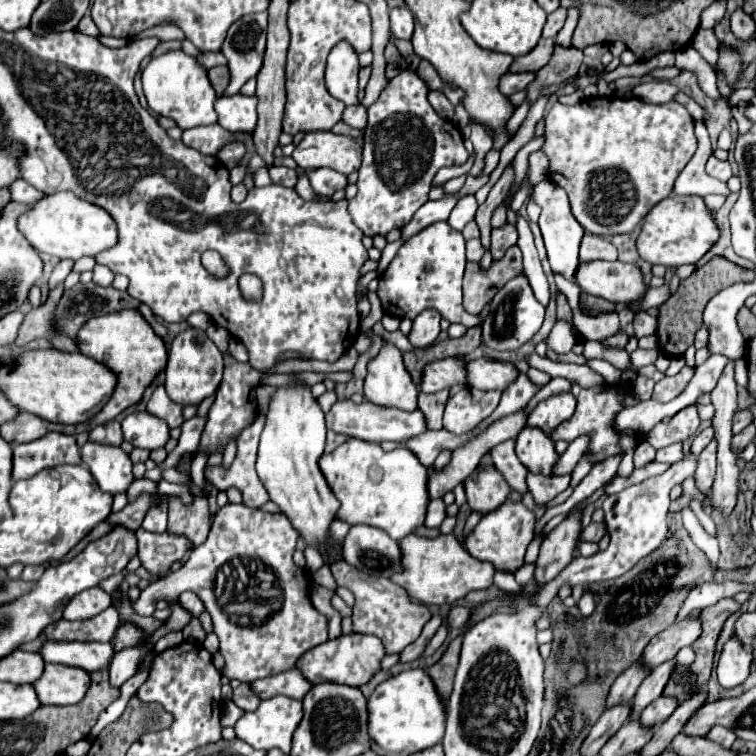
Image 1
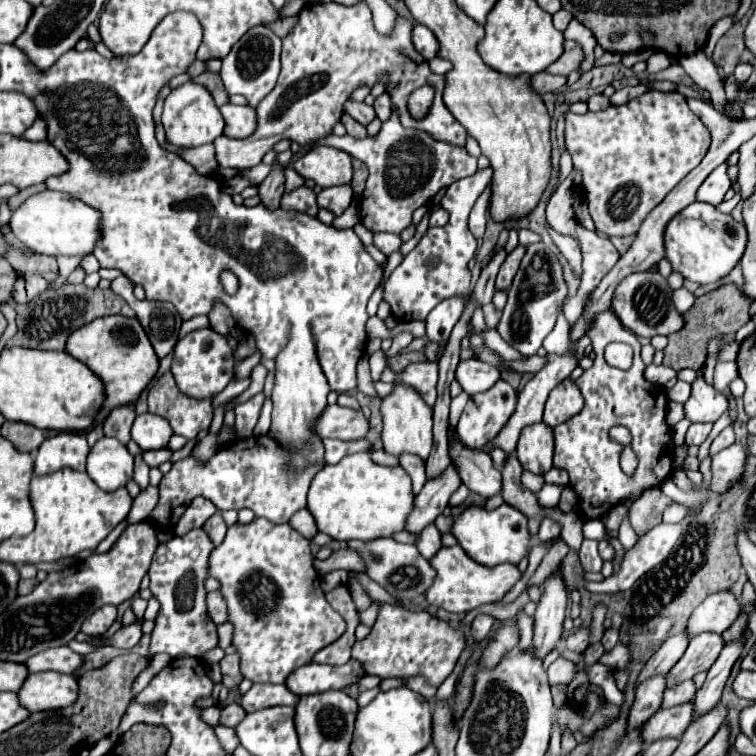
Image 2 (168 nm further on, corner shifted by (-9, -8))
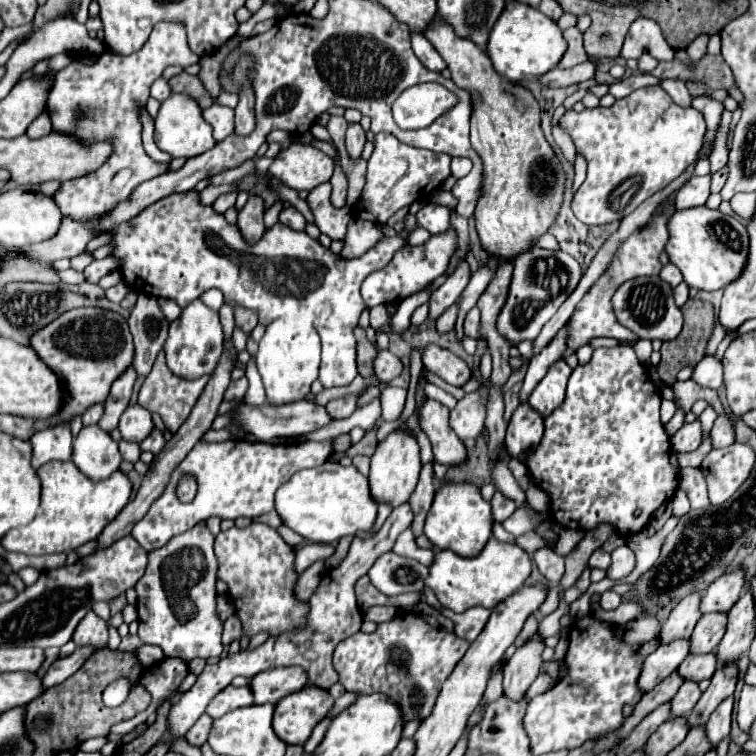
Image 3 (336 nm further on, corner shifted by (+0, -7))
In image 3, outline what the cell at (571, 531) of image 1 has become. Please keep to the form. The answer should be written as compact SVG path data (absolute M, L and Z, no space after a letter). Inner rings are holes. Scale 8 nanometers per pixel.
M534 636L522 648L518 648L510 660L506 660L506 664L504 664L504 694L506 694L506 698L518 702L518 698L526 696L530 684L540 674L542 650L544 650L542 638Z

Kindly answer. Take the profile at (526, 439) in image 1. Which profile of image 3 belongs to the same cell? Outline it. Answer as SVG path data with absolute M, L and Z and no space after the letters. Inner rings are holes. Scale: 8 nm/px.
M520 404L506 430L506 448L508 454L524 460L542 440L544 434L544 418L530 406L530 404Z

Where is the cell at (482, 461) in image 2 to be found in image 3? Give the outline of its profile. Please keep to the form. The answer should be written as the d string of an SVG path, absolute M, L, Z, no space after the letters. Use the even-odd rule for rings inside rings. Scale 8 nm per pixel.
M424 398L418 408L418 422L422 432L428 436L434 460L444 466L456 466L466 462L466 448L448 424L448 408L432 398Z

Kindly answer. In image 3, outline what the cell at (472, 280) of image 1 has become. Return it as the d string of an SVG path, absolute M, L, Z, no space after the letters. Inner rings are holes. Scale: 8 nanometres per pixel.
M472 308L464 320L464 334L470 338L478 338L478 330L480 330L480 310Z

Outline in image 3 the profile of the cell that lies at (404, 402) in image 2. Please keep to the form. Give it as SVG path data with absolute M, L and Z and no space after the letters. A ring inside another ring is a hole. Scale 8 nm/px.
M392 432L384 442L378 444L374 456L372 456L372 464L370 464L370 492L372 498L378 504L390 504L392 508L402 506L404 502L408 502L410 492L414 492L414 486L418 482L418 474L420 474L420 448L416 438L412 436L404 436L402 432Z

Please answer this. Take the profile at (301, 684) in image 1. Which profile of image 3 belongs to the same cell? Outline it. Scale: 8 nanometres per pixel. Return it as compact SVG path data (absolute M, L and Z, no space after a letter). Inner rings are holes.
M226 686L226 690L222 690L220 694L216 694L212 698L212 702L206 708L206 714L210 718L220 718L226 712L232 712L232 710L242 708L242 706L252 706L252 704L254 704L254 696L252 696L248 686L242 686L242 688Z

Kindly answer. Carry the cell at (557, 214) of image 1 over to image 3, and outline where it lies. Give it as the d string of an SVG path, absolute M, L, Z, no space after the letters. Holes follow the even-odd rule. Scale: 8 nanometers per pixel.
M622 344L618 348L598 348L594 350L592 358L588 364L584 366L576 366L570 380L568 380L568 390L566 390L566 398L564 402L546 418L546 428L544 428L544 436L542 442L536 446L536 450L524 460L528 472L532 474L532 480L536 486L540 486L548 496L550 496L550 514L554 518L556 524L564 526L564 528L572 528L572 530L594 530L600 524L610 524L620 536L628 538L634 536L638 532L642 532L650 518L654 516L654 512L668 500L672 500L674 490L678 490L678 470L670 464L670 438L660 422L660 390L656 388L656 384L650 382L648 372L644 370L644 366L638 362L636 352L632 350L630 344Z

